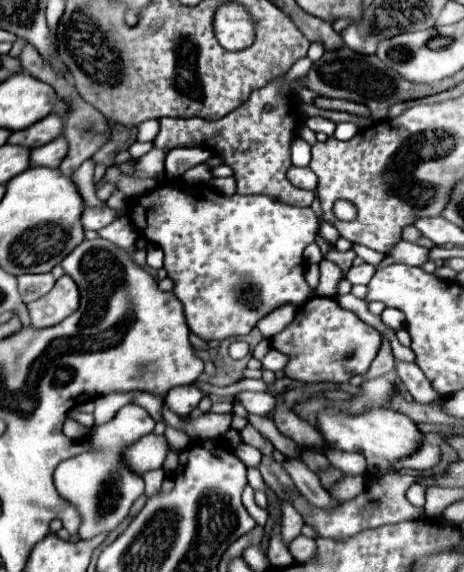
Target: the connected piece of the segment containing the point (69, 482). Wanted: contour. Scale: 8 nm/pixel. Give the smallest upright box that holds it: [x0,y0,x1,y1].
[54,404,156,540]

